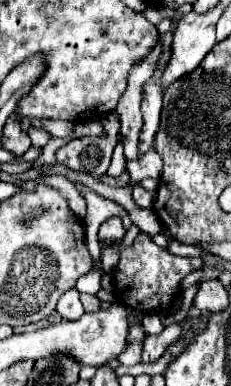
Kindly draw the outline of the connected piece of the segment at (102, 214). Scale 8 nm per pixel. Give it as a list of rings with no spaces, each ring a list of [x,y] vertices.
[[[76,184],[76,188],[80,190],[80,194],[84,196],[84,200],[88,204],[88,212],[86,212],[86,218],[84,218],[86,244],[88,244],[88,250],[90,250],[92,258],[98,260],[98,256],[100,256],[100,240],[98,240],[98,228],[100,228],[100,224],[104,220],[112,218],[112,216],[124,218],[128,212],[120,204],[116,204],[114,200],[106,200],[102,196],[98,196],[94,190],[90,190],[84,184]]]

